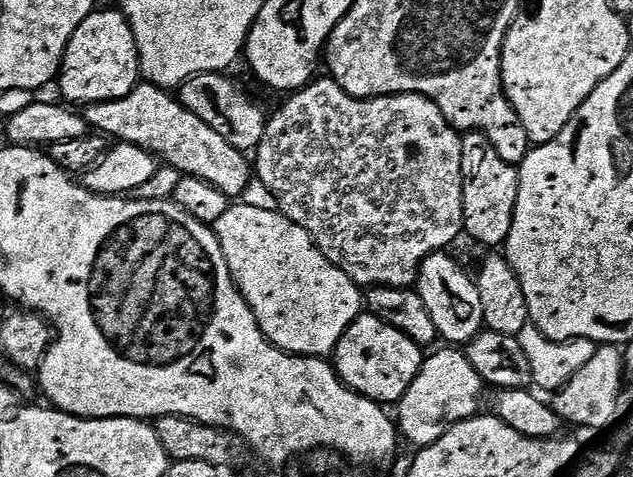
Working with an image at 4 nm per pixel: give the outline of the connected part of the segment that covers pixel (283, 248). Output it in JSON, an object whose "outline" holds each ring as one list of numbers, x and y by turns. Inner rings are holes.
{"outline":[[242,202,229,206,219,217,215,234,233,283,245,298,265,338,279,350,298,357,332,356,345,330,362,314,363,295,353,280,323,257,311,236,278,210,251,209,251,205]]}

